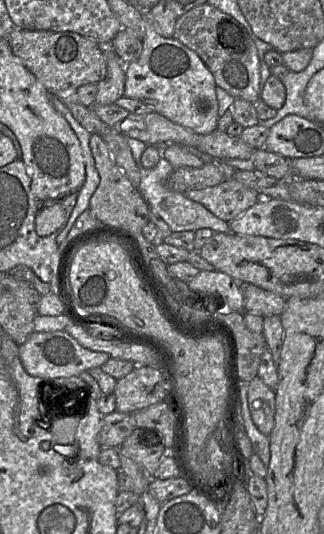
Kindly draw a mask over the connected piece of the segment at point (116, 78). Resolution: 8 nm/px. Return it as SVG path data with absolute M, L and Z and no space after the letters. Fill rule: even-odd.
M111 42L98 44L107 60L107 75L97 83L95 105L113 104L124 96L126 63L115 52Z

